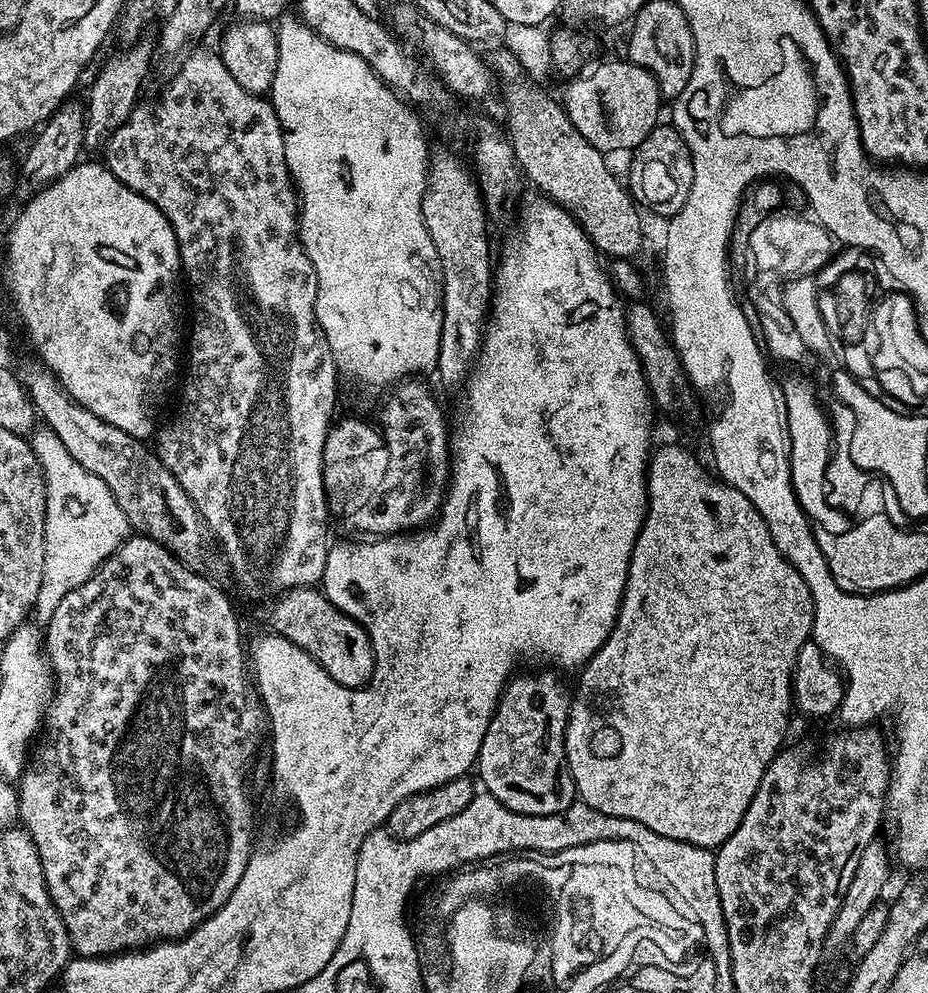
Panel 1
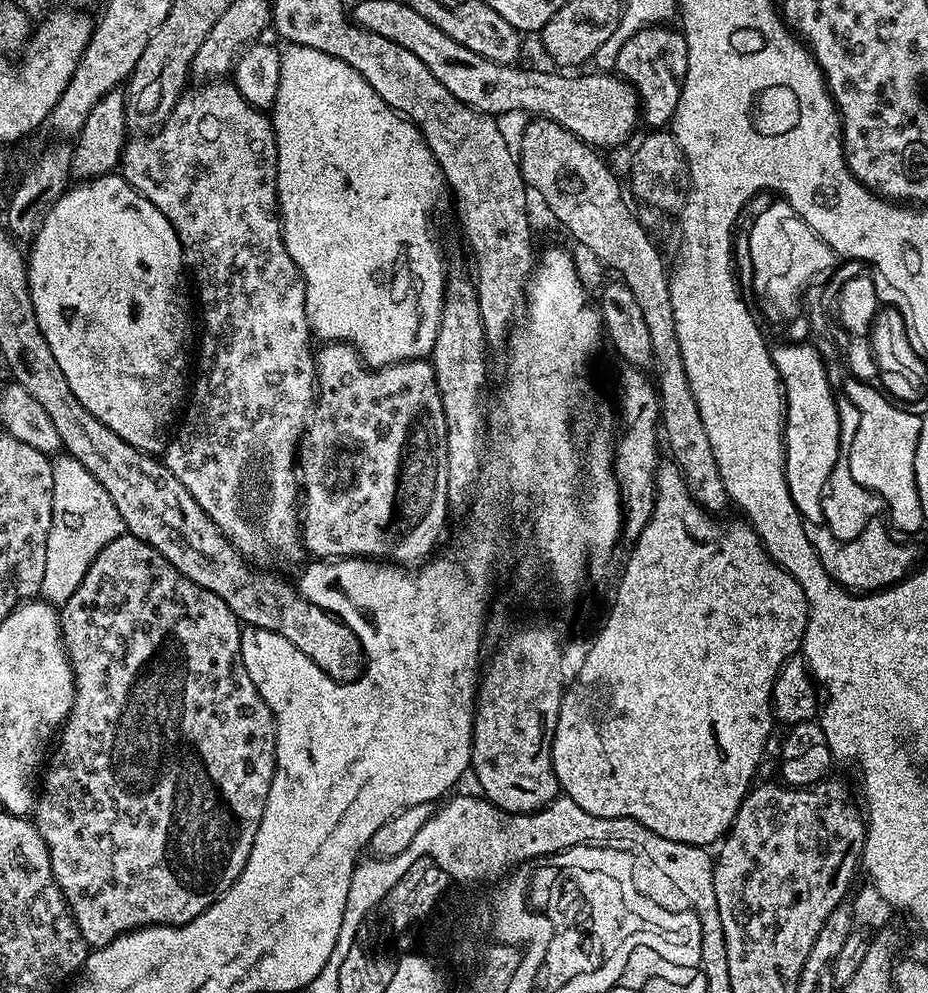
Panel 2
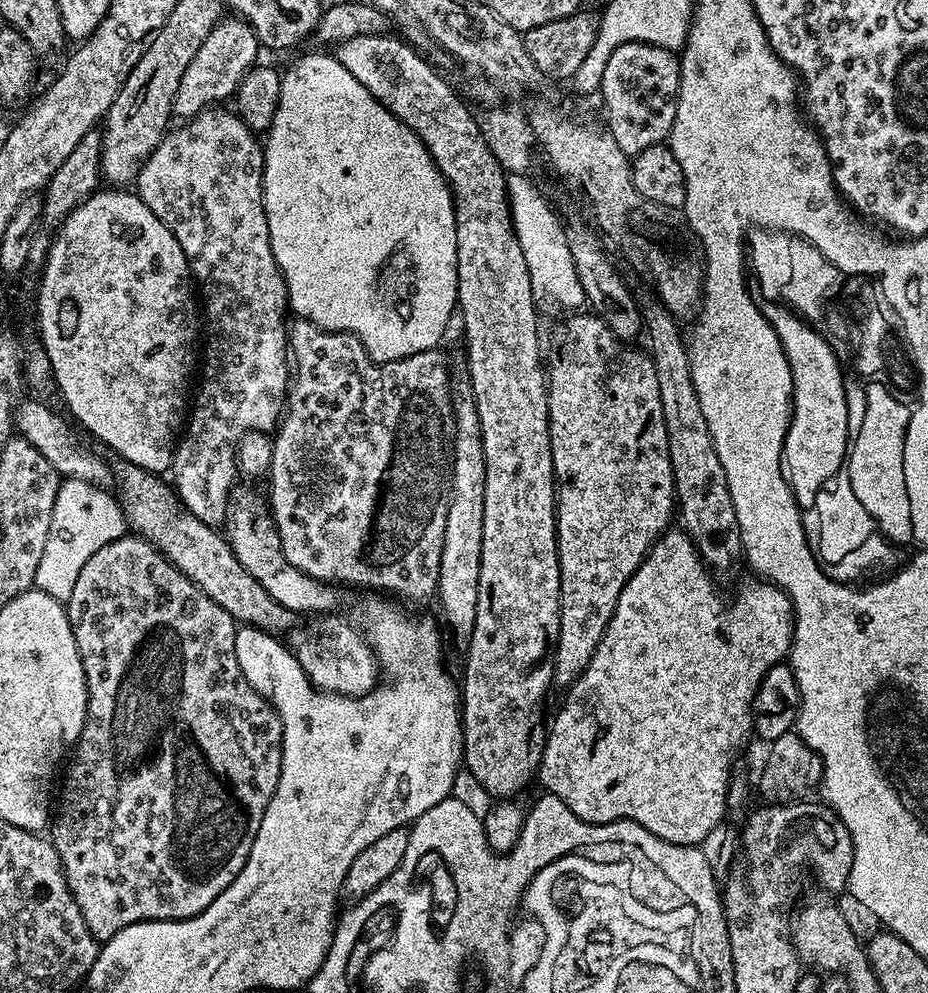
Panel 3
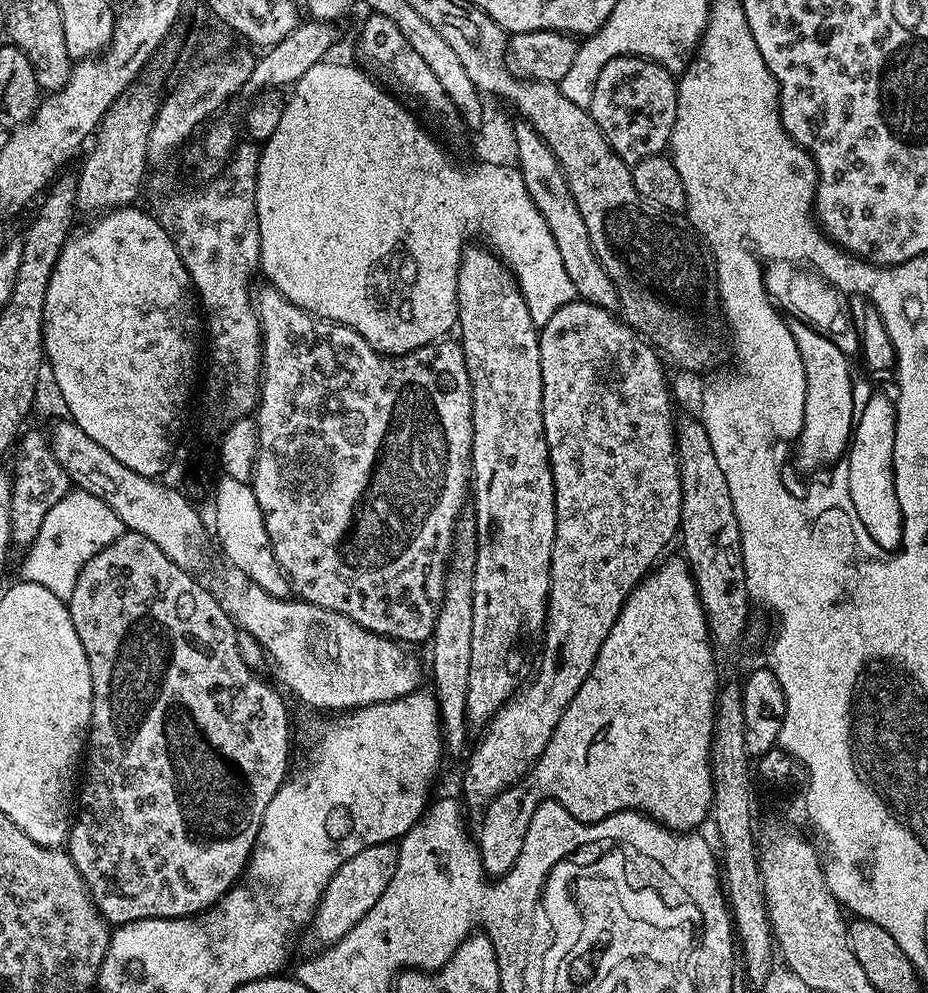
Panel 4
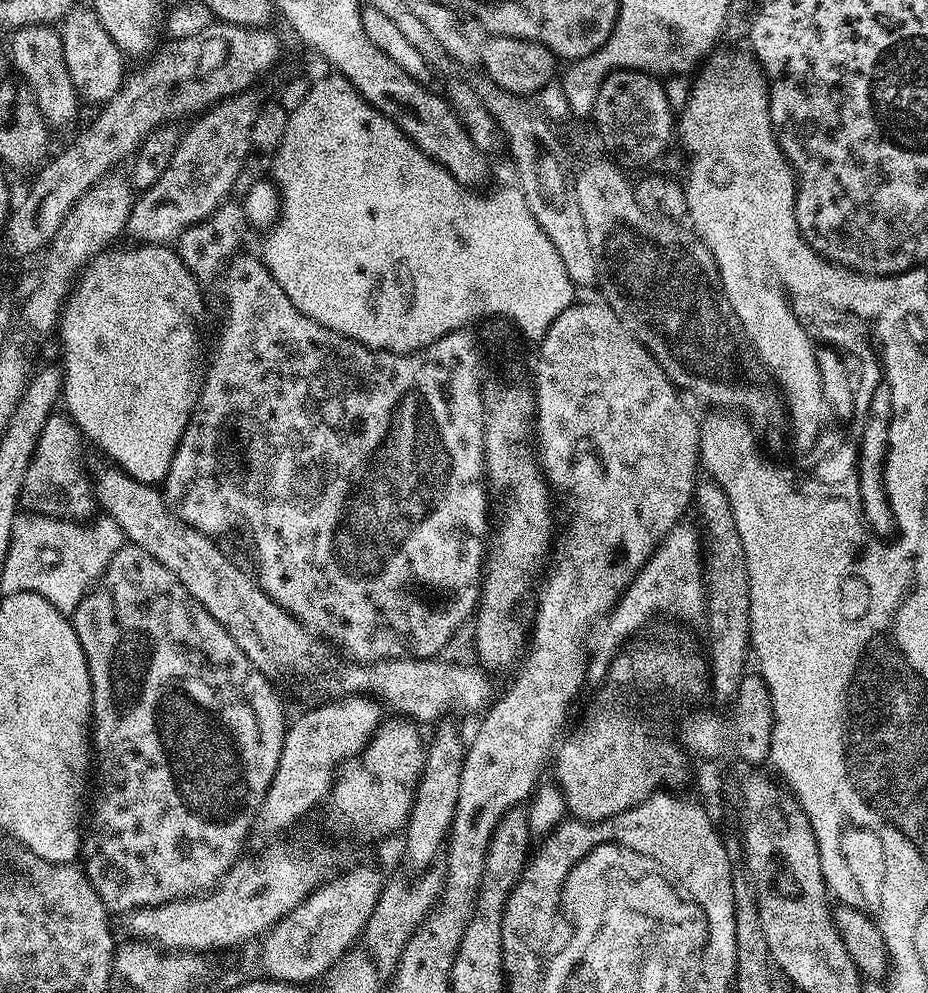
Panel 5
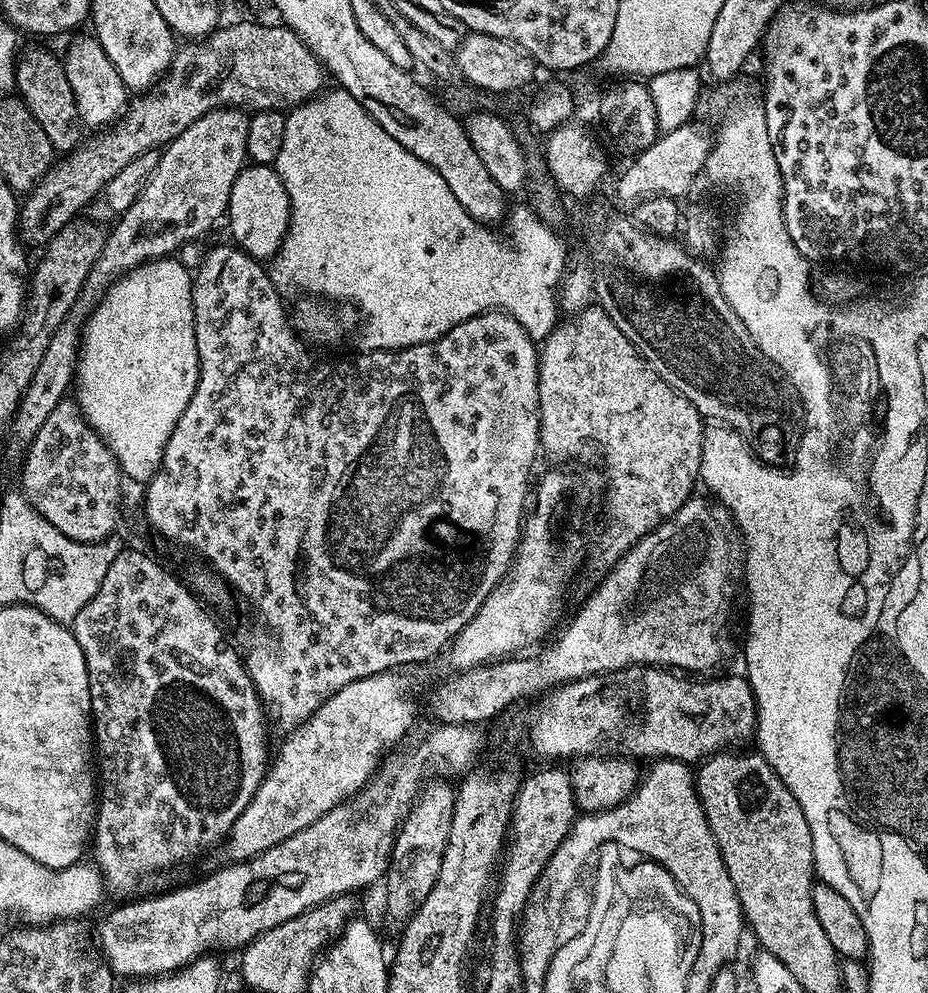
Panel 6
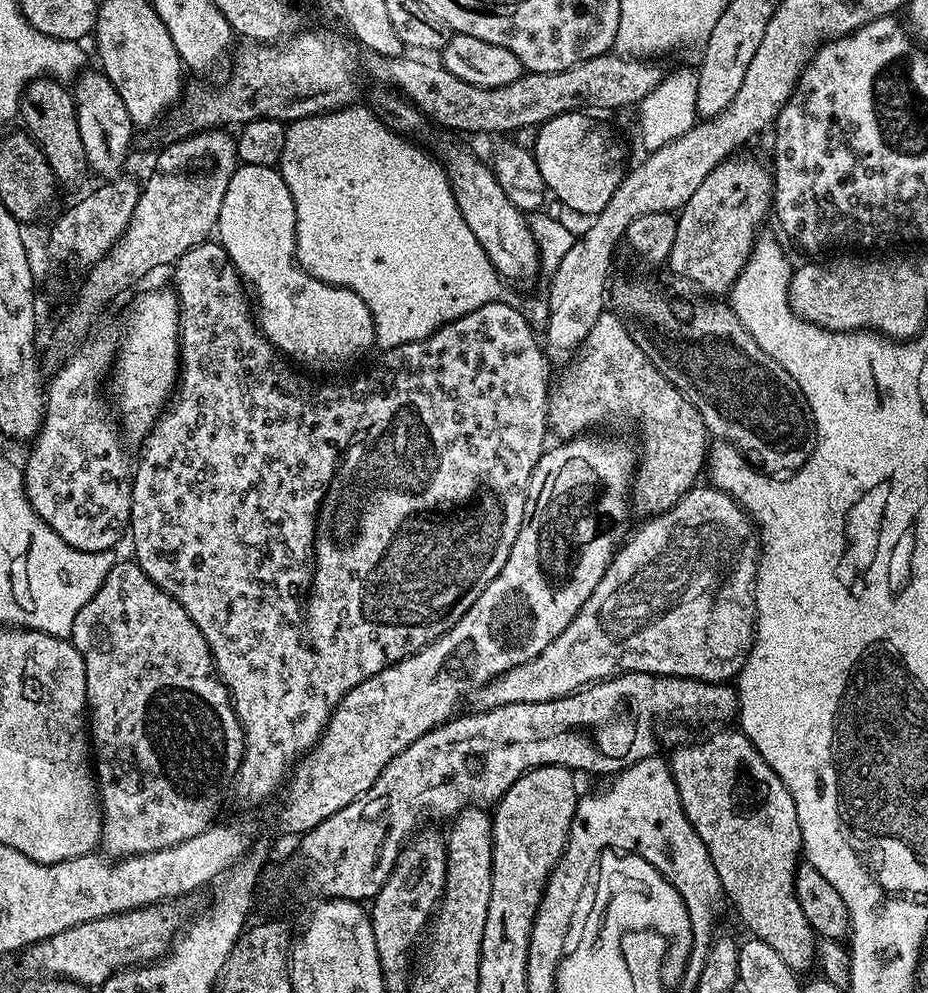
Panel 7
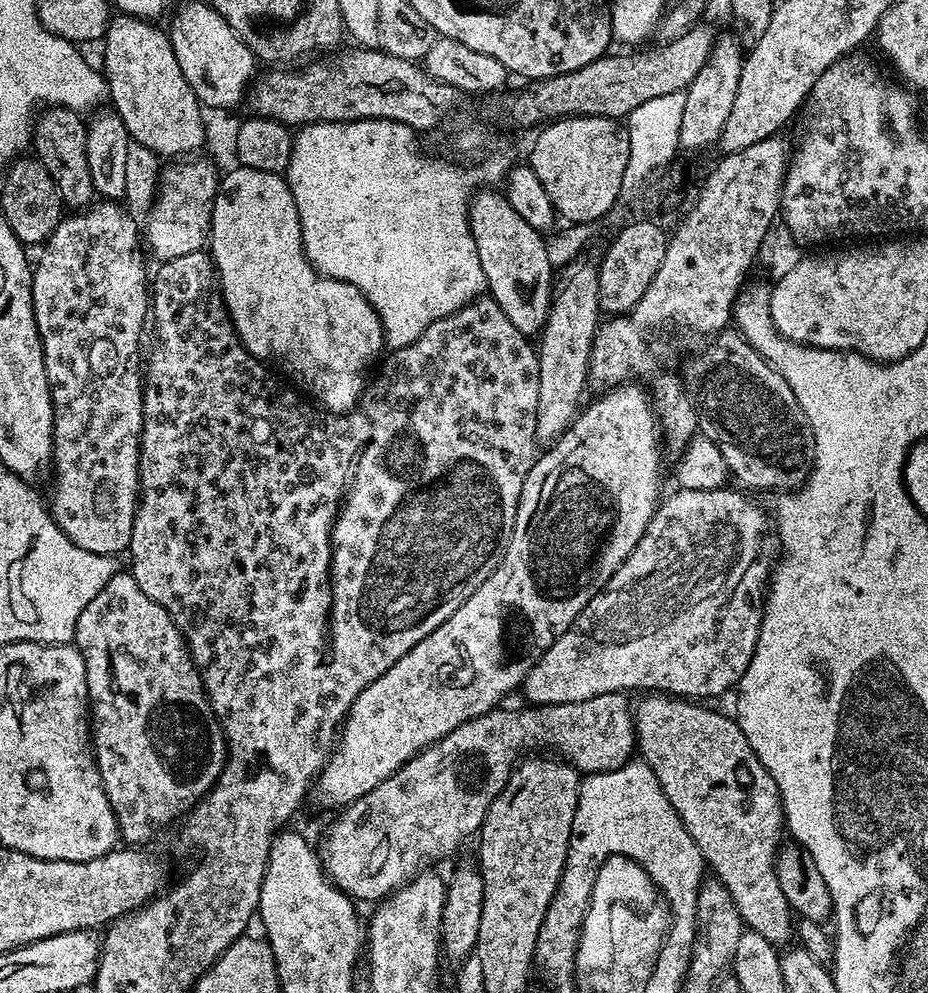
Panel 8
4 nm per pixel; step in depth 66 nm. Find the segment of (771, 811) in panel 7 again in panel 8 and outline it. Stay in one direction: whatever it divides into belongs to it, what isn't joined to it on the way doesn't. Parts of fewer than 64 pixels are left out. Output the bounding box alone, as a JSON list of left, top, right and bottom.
[634,694,794,945]

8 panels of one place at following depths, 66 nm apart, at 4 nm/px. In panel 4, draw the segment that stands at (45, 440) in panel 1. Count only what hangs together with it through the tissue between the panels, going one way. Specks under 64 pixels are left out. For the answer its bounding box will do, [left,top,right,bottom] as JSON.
[20,490,126,598]

